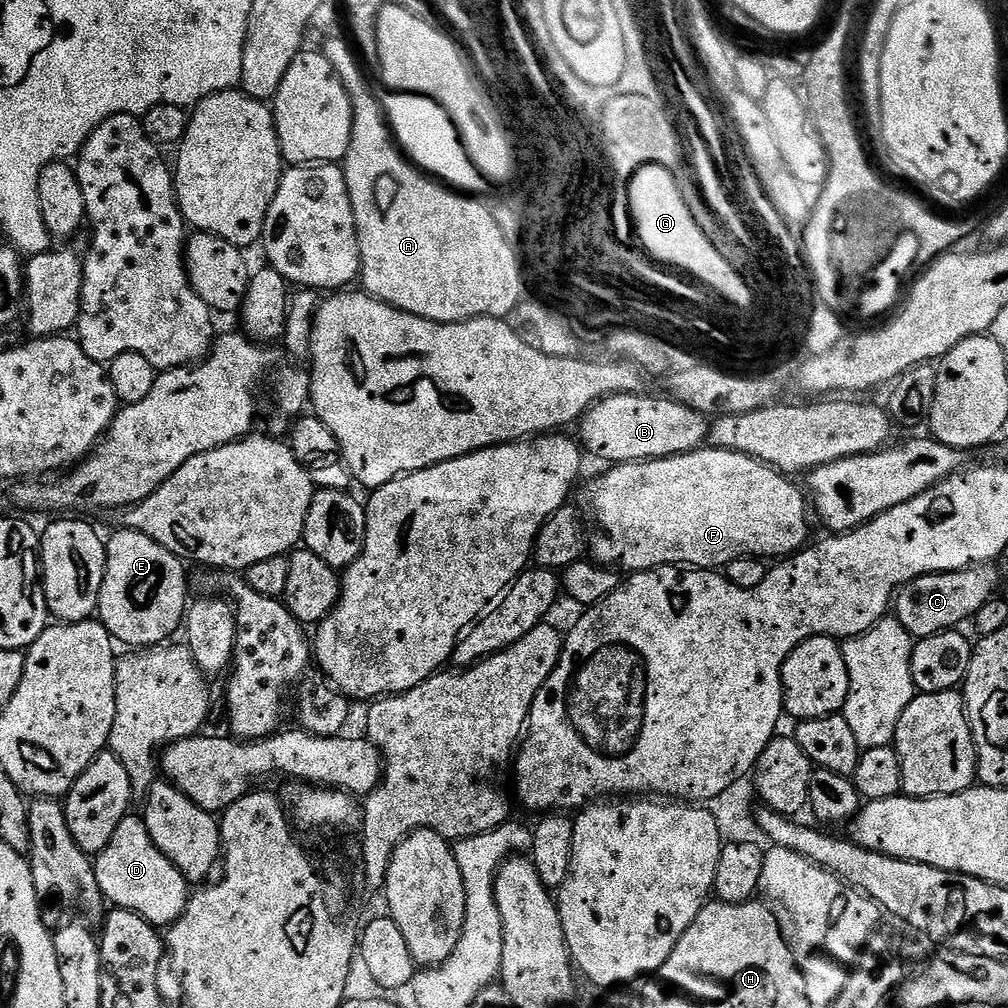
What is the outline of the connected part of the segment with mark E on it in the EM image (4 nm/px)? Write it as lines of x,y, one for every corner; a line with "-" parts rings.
119,530
106,540
104,557
104,581
100,591
98,619
106,626
113,641
132,644
133,649
151,648
171,641
175,632
181,631
190,603
188,596
188,572
185,561
170,550
158,546
154,538
146,538
146,534
131,530

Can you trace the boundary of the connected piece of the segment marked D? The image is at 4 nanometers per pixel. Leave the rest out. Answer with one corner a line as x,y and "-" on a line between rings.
129,814
122,822
118,822
118,830
114,830
114,838
110,838
110,846
102,850
95,857
96,877
98,886
102,890
105,901
109,905
125,908
134,914
138,914
147,924
153,926
167,926
182,914
182,910
188,905
190,885
184,879
184,875
172,865
170,858
154,846
150,834
146,830
143,819
139,815

